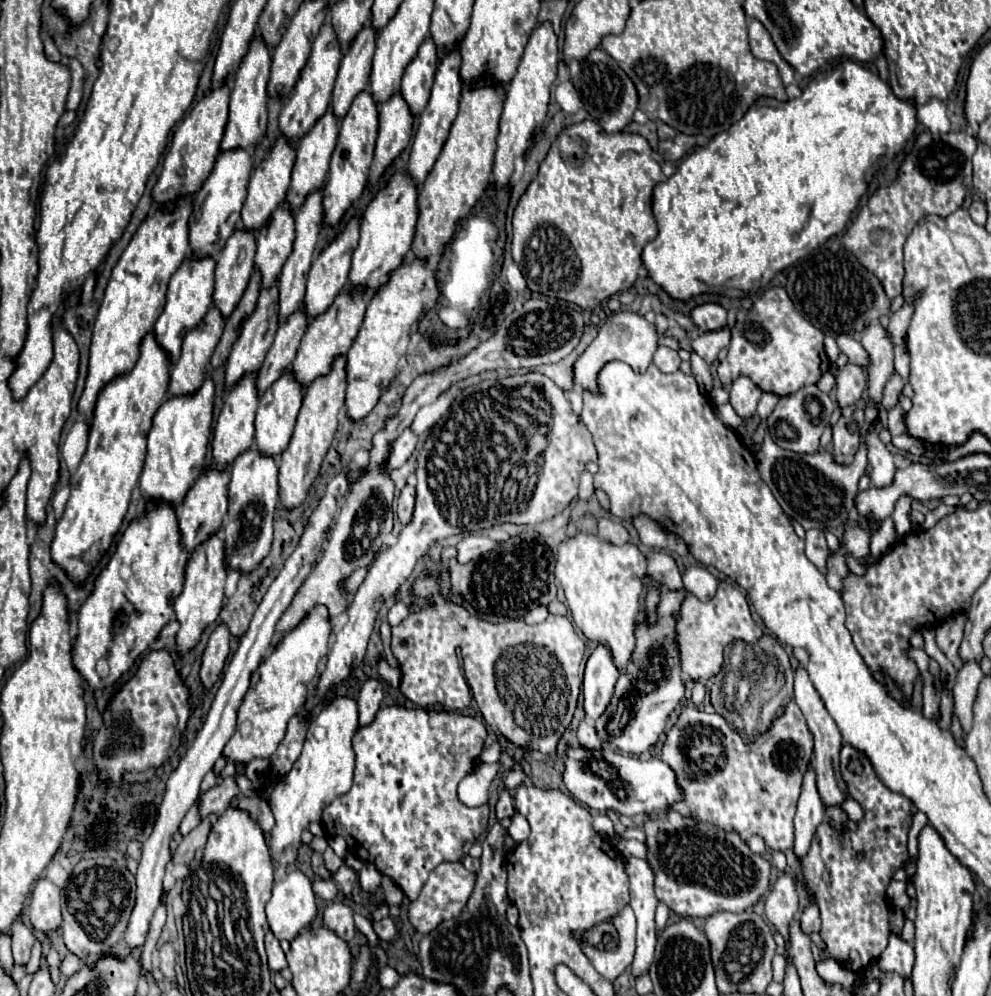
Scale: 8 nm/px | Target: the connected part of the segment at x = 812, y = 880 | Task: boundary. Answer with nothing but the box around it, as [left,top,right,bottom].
[800,745,912,973]

